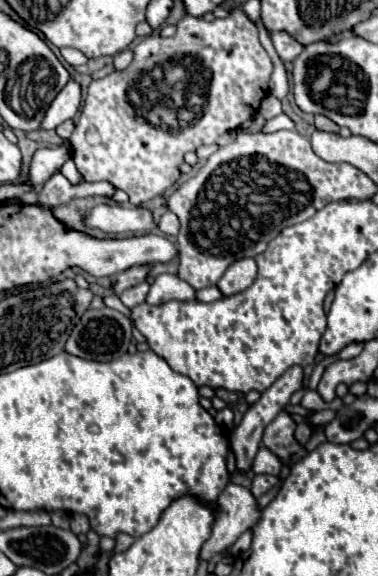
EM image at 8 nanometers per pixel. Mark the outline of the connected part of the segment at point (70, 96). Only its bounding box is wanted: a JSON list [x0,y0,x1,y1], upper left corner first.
[42,81,80,129]

